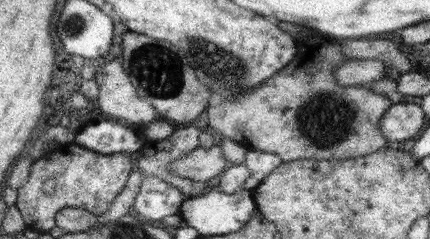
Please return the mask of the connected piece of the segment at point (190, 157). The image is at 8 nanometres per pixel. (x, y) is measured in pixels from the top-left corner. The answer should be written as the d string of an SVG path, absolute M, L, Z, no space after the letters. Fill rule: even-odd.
M217 144L210 148L199 148L169 162L169 171L193 181L209 181L218 177L229 165Z

